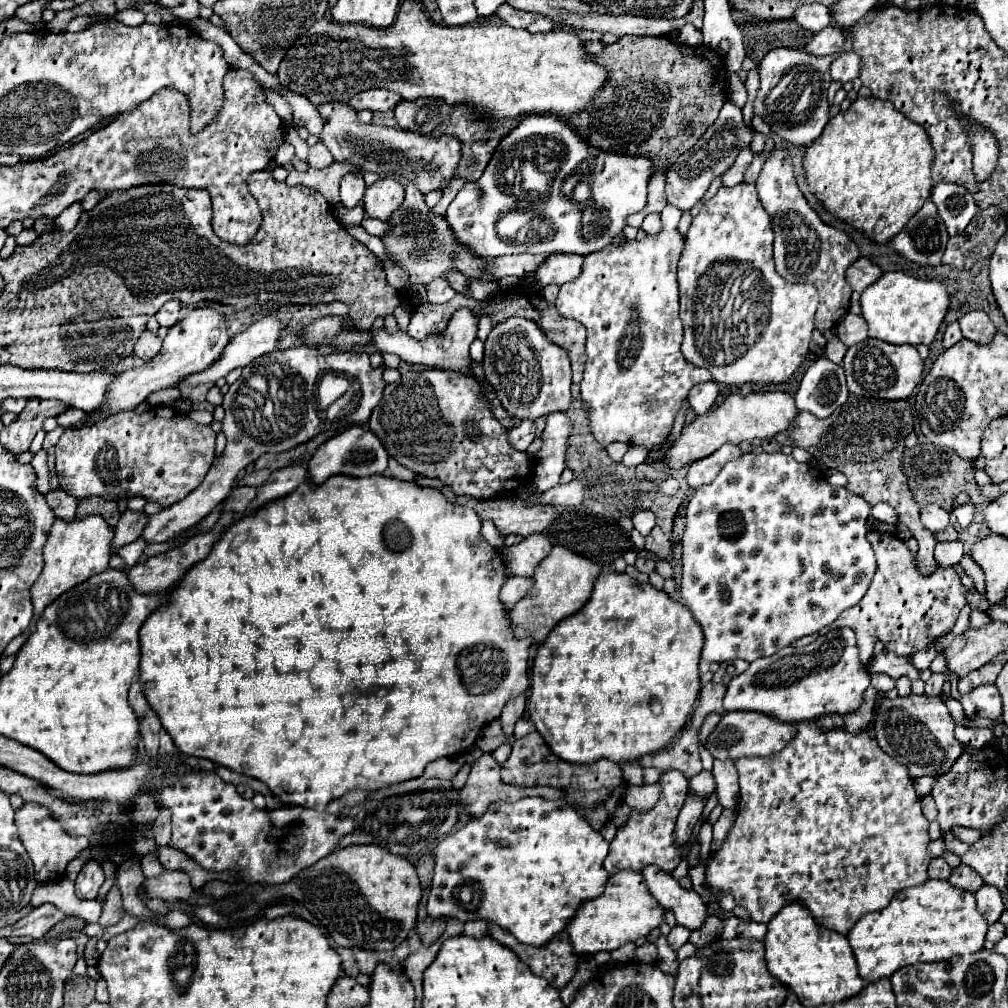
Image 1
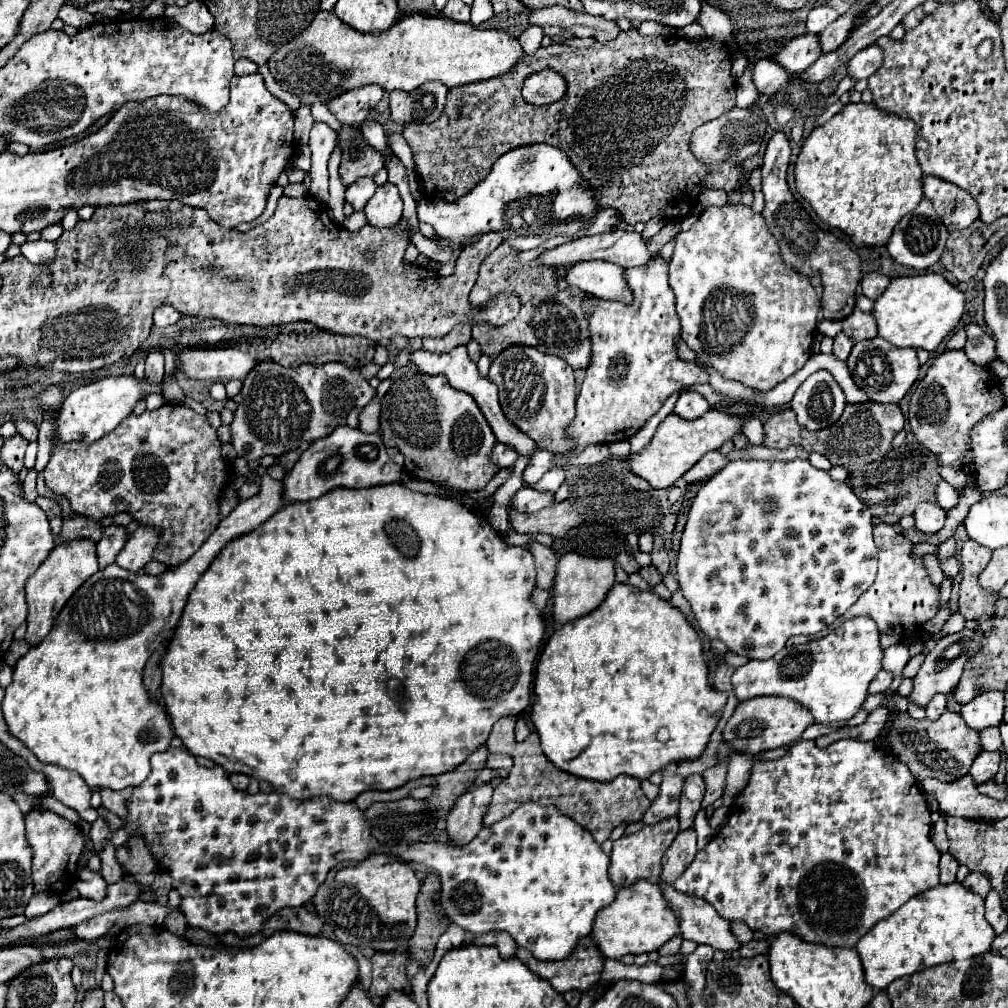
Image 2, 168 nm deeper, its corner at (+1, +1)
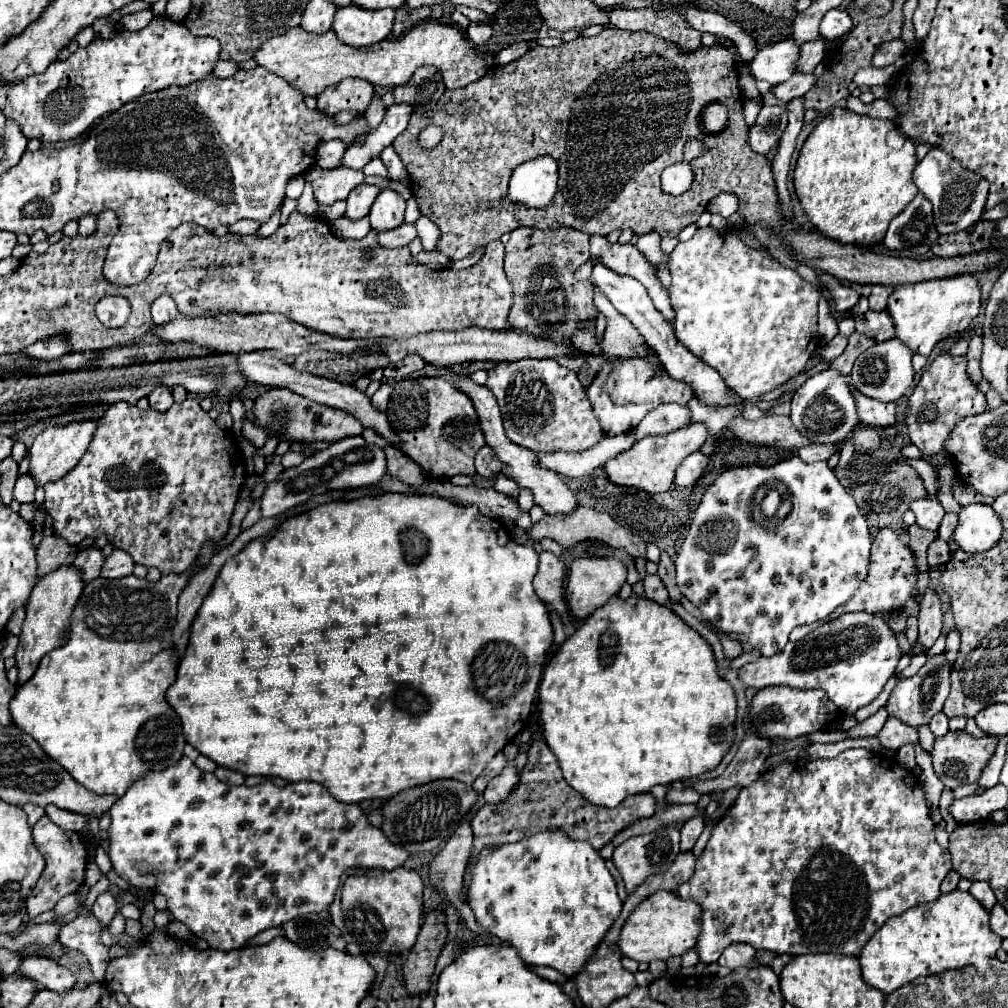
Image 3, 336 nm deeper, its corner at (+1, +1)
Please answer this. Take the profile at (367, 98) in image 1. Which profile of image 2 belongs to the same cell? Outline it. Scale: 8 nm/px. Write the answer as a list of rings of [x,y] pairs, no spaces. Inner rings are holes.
[[[367,86],[367,88],[355,88],[351,92],[345,92],[343,96],[337,96],[327,106],[331,114],[343,122],[343,124],[361,124],[371,110],[381,102],[385,90],[379,86]]]

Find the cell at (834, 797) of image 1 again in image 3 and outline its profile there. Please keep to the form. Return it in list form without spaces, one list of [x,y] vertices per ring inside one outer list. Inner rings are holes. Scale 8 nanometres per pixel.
[[[845,750],[835,758],[829,760],[811,760],[801,758],[793,762],[785,762],[777,766],[775,770],[769,770],[759,776],[757,782],[743,788],[735,800],[735,804],[727,810],[727,814],[715,824],[711,830],[711,838],[705,846],[703,856],[697,860],[695,874],[689,882],[679,886],[677,894],[683,900],[695,900],[703,908],[703,936],[699,936],[699,942],[695,950],[701,956],[701,962],[711,964],[717,962],[721,952],[731,944],[751,944],[757,950],[769,950],[775,954],[823,954],[823,952],[835,952],[835,954],[847,954],[847,956],[859,956],[867,940],[893,916],[899,916],[907,912],[909,908],[915,908],[919,904],[927,904],[931,900],[937,900],[941,896],[939,886],[947,872],[951,870],[951,856],[947,850],[943,850],[933,832],[933,820],[929,816],[929,808],[925,804],[925,794],[921,790],[921,784],[911,772],[893,762],[879,758],[875,752],[869,750]]]

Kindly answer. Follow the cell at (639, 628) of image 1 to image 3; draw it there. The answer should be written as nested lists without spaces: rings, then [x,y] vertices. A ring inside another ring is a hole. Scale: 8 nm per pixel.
[[[613,596],[603,608],[595,610],[571,638],[567,638],[561,644],[561,648],[551,656],[551,660],[545,666],[543,680],[539,686],[539,708],[541,708],[543,736],[559,760],[565,780],[591,804],[605,808],[615,808],[627,796],[649,792],[657,784],[667,786],[713,770],[729,752],[735,740],[735,714],[737,714],[735,690],[727,680],[719,676],[711,646],[693,628],[689,628],[673,610],[641,596],[631,596],[627,600],[619,600],[617,596]]]

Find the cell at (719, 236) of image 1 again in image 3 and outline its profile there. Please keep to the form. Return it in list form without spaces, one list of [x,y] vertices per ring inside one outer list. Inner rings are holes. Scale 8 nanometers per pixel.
[[[699,228],[689,242],[679,242],[669,254],[671,268],[671,306],[675,310],[675,334],[701,360],[717,368],[727,386],[745,402],[745,418],[757,420],[763,412],[757,408],[763,394],[801,374],[817,346],[817,304],[819,288],[805,282],[797,272],[751,250],[739,238],[739,232],[719,234],[713,228]]]

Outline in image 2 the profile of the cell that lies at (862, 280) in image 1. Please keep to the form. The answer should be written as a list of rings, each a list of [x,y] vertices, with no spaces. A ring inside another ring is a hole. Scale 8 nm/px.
[[[869,272],[861,278],[861,288],[863,288],[863,294],[871,300],[875,300],[879,294],[883,294],[883,290],[887,288],[889,284],[889,276],[883,276],[881,272]]]

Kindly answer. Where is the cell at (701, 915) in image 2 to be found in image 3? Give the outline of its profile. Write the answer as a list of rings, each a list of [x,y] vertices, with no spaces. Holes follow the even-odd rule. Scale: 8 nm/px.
[[[733,944],[719,956],[719,966],[727,966],[731,970],[753,968],[759,966],[759,962],[755,962],[755,954],[757,950],[751,944]]]

